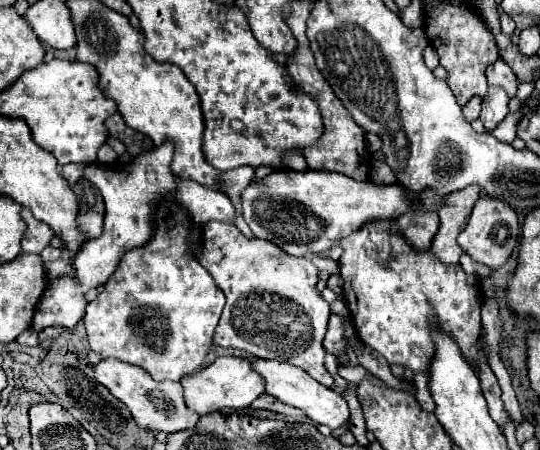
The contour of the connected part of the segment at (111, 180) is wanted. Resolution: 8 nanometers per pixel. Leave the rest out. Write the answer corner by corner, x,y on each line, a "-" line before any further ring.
163,143
153,151
145,153
145,157
135,157
129,163
93,163
85,167
85,179
91,181
103,195
105,201
105,229
97,239
89,239
81,245
81,249
71,259
71,275
53,277
47,283
45,293
37,303
37,313
33,317
33,329
41,331
49,325
59,325
73,329
85,315
85,293
93,287
107,283
113,271
119,265
119,259
125,251
133,247
145,245
153,235
153,209
163,197
171,197
175,193
173,173
169,169
173,157
173,143

